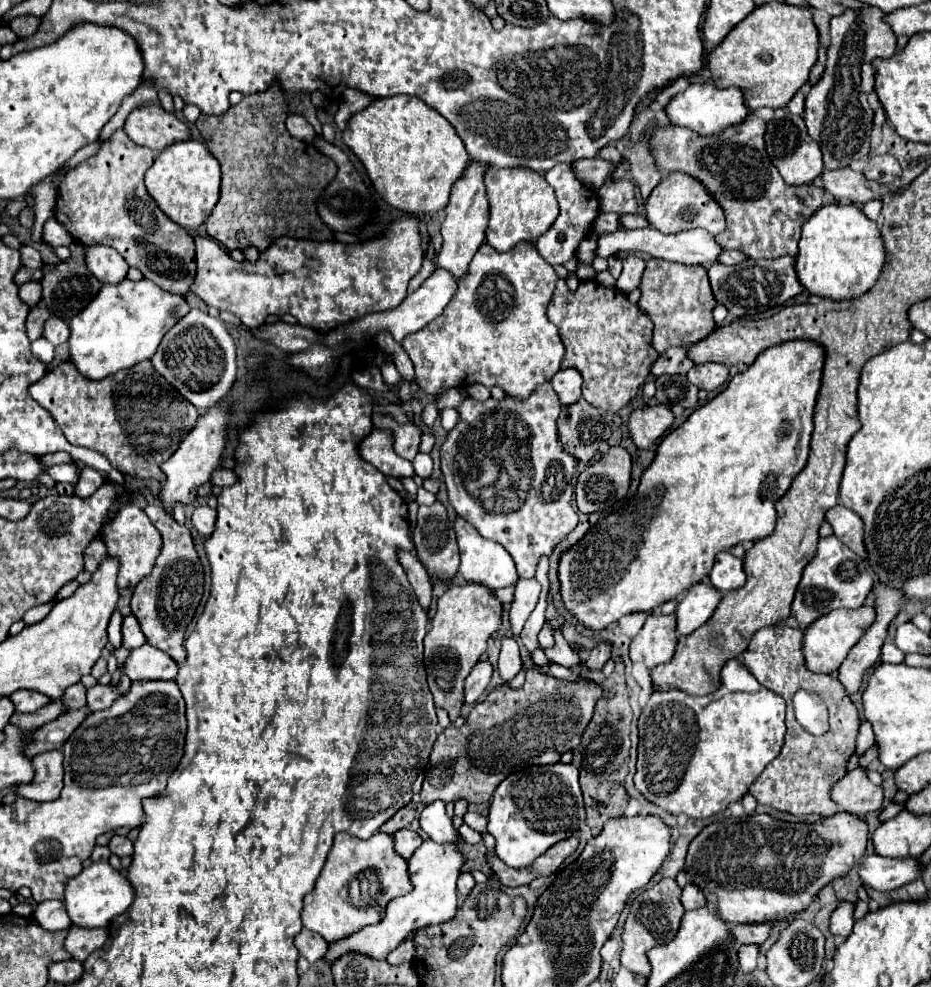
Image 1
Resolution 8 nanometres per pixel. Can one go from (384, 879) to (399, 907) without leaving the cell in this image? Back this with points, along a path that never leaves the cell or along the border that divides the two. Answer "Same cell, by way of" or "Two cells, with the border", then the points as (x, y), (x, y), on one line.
Two cells, with the border (352, 935), (366, 926), (380, 923), (390, 900), (405, 896), (412, 891), (413, 886), (409, 879), (407, 861)

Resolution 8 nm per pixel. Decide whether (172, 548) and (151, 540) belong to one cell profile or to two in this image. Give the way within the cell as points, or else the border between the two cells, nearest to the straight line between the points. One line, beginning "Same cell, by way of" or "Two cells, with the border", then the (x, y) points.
Two cells, with the border (133, 589), (139, 585), (141, 579), (146, 578), (146, 576), (152, 573), (163, 544), (160, 531), (152, 524), (144, 510)

